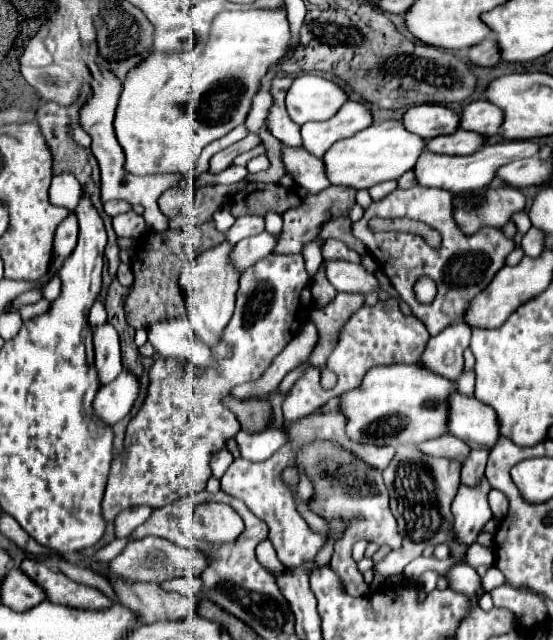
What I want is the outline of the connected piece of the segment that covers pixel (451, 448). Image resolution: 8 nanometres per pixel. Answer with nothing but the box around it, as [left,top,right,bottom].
[416,435,470,465]

